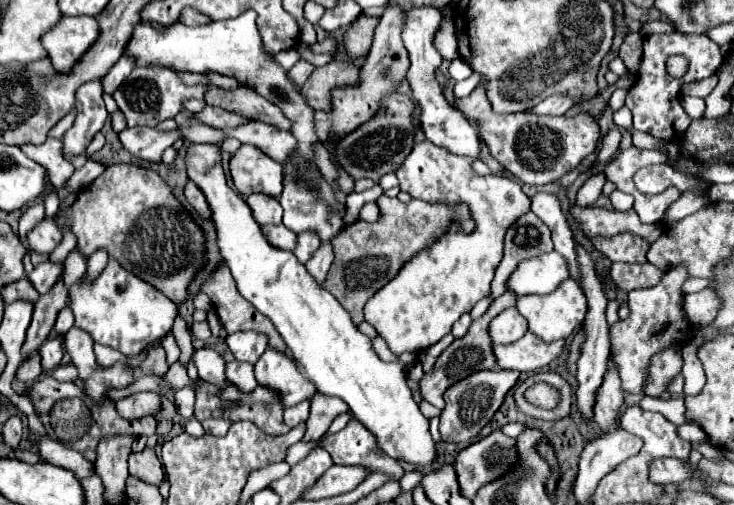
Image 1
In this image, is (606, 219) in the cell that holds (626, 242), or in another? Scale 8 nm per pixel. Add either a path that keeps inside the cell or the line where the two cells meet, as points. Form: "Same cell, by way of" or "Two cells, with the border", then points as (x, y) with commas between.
Two cells, with the border (589, 237), (599, 235), (612, 237), (620, 232), (628, 231), (644, 237), (651, 243)

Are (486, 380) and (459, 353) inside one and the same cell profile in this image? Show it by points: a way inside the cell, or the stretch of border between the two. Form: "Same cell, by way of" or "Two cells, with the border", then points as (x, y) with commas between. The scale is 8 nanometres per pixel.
Two cells, with the border (447, 391), (449, 387), (452, 387), (452, 384), (471, 376), (473, 373), (497, 369)

